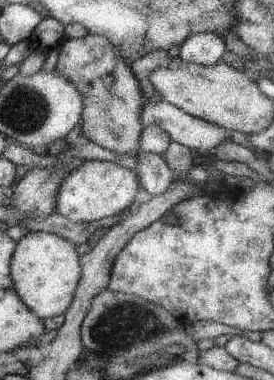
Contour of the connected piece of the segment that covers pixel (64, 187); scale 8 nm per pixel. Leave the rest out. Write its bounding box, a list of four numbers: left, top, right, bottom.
[54,160,139,223]

